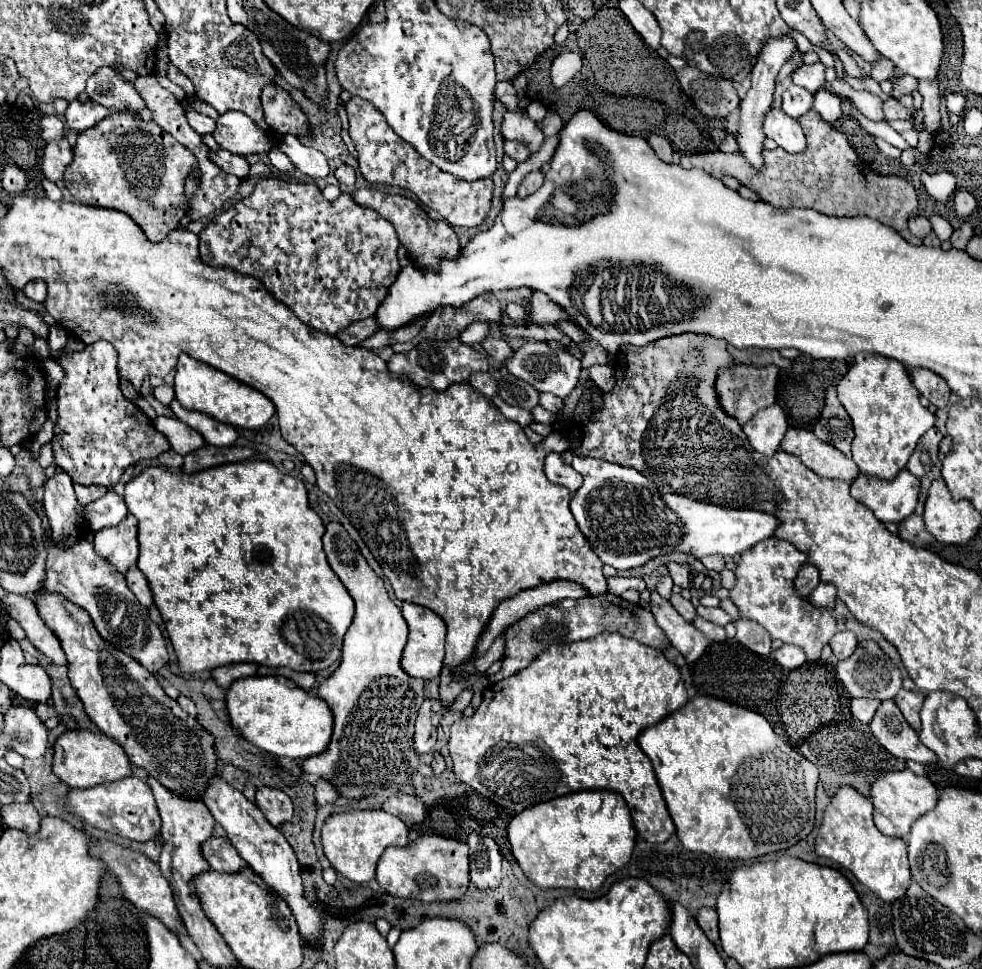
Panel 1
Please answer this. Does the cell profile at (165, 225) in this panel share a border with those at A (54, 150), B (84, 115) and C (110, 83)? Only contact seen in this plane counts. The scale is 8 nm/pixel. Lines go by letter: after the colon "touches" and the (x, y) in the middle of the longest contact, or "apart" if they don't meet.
A: touches (68, 165)
B: touches (96, 123)
C: touches (122, 110)

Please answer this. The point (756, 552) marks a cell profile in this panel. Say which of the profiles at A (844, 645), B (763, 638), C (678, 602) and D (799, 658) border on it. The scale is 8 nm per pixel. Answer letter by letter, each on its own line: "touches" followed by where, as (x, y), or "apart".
A: touches (831, 636)
B: touches (760, 624)
C: apart
D: touches (799, 647)

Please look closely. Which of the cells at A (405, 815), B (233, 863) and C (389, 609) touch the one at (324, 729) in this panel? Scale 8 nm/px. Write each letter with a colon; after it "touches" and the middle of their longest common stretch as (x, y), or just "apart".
A: apart
B: apart
C: touches (332, 725)

